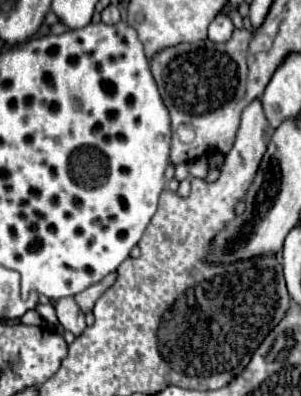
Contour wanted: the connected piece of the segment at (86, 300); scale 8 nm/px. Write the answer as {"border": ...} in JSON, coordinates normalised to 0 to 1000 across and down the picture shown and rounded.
{"border":[[[365,687],[346,707],[332,707],[332,712],[319,712],[312,722],[299,722],[299,727],[286,727],[279,737],[266,737],[266,742],[252,742],[252,763],[266,768],[266,778],[279,783],[279,788],[299,788],[306,778],[312,778],[312,763],[372,722],[385,712],[385,687]]]}

